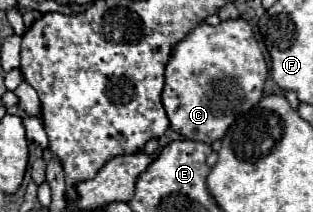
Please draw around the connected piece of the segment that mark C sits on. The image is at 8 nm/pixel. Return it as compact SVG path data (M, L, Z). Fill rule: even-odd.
M233 19L219 25L201 25L193 29L181 43L175 45L175 53L169 59L165 69L165 87L163 87L163 105L171 121L171 129L187 139L213 143L223 139L229 125L245 111L249 111L263 95L263 85L267 79L267 63L255 41L253 29L245 19Z

